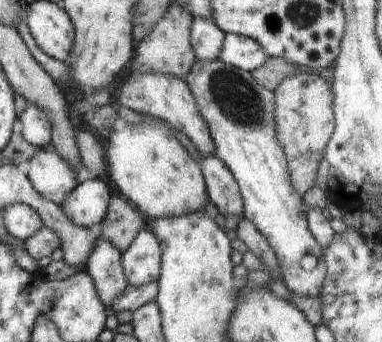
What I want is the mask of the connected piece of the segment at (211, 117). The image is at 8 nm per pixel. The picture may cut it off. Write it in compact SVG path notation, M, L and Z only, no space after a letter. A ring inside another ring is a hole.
M196 59L192 70L184 76L184 80L187 82L192 96L194 96L200 116L208 126L208 132L210 132L212 142L214 142L215 155L226 164L226 168L232 172L232 176L236 179L236 184L238 184L242 195L243 216L256 226L256 229L266 238L276 255L282 282L290 292L299 296L308 298L319 296L326 278L323 251L308 228L302 207L303 196L298 194L292 186L284 150L278 142L278 136L276 136L274 120L276 104L273 91L259 85L251 72L231 67L220 59ZM305 256L316 258L314 268L308 268L308 270L302 268L302 258Z

